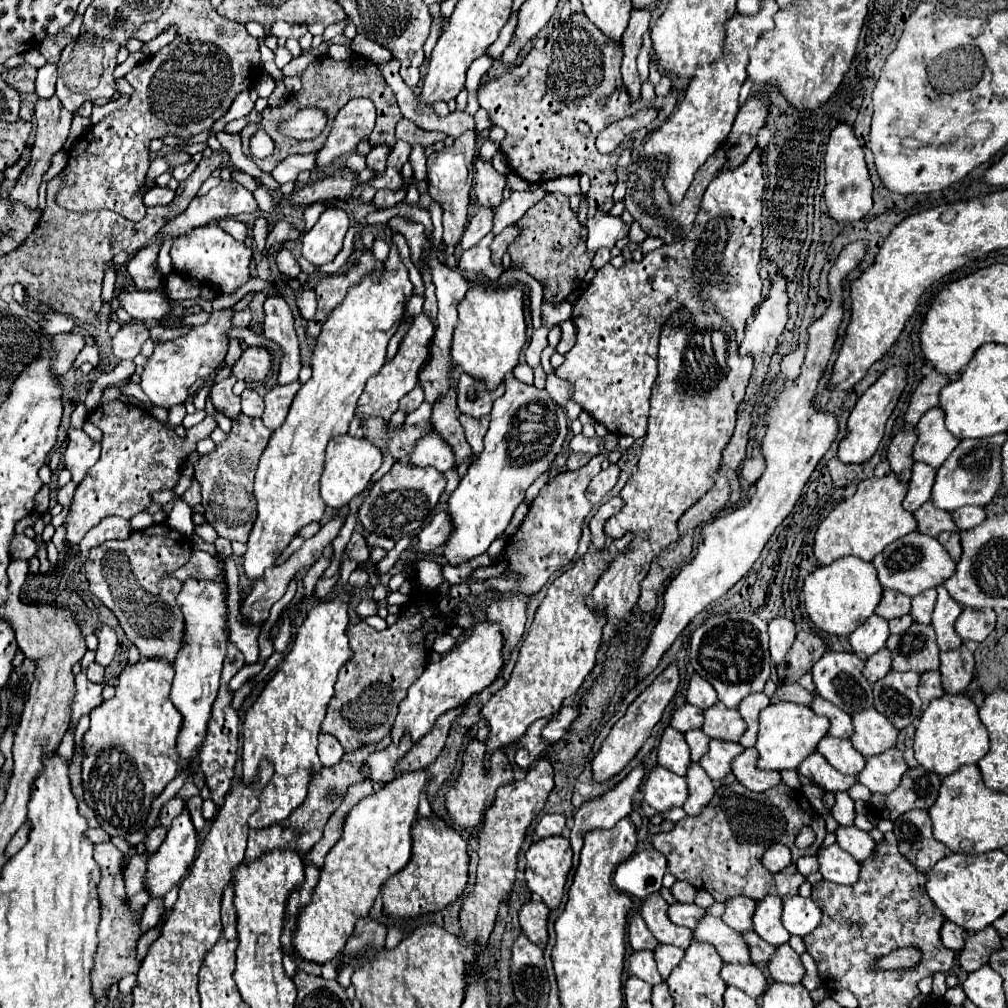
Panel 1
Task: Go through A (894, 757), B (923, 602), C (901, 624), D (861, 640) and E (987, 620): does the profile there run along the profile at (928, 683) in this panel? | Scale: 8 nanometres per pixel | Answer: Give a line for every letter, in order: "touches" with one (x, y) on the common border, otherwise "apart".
A: apart
B: apart
C: apart
D: apart
E: apart

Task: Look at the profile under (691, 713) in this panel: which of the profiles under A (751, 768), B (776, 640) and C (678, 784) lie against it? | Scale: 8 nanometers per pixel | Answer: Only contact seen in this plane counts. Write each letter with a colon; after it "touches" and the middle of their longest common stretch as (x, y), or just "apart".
A: apart
B: apart
C: apart

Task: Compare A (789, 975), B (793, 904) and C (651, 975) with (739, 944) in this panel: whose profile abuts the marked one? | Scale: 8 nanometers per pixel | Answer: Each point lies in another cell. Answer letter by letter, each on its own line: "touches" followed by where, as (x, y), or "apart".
A: apart
B: apart
C: apart

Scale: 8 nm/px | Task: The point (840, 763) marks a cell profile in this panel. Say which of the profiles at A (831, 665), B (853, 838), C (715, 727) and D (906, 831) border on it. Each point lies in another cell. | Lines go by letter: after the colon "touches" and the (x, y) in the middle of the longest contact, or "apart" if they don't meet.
A: apart
B: apart
C: apart
D: apart

